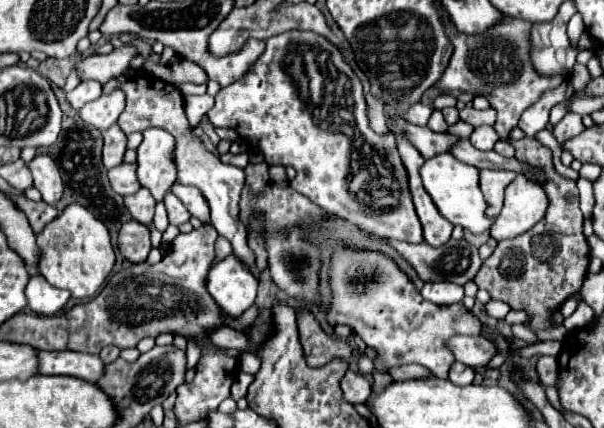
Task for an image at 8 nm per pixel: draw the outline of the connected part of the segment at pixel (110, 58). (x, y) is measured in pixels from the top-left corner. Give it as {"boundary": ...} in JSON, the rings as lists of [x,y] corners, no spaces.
{"boundary":[[[122,46],[118,50],[112,50],[106,56],[98,56],[92,54],[80,62],[74,64],[74,70],[78,72],[80,80],[98,80],[98,82],[108,82],[120,74],[124,74],[124,70],[128,70],[130,60],[136,56],[136,48],[132,46]]]}

